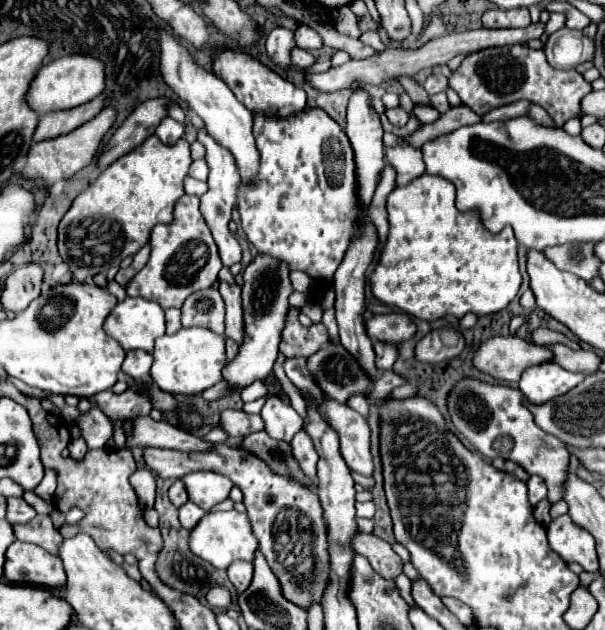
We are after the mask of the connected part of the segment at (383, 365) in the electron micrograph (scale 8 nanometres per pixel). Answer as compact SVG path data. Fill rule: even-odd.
M373 341L373 349L377 353L377 369L379 371L389 371L393 369L397 357L399 357L399 351L395 345L389 345L389 343L383 343L383 341Z

